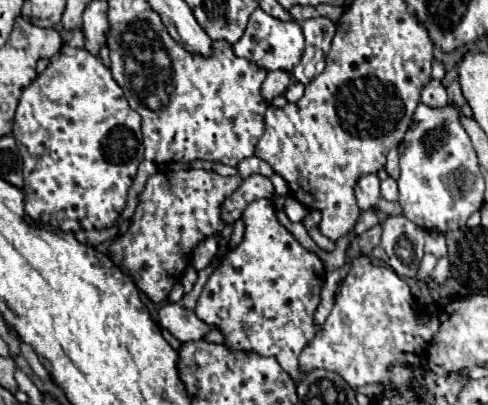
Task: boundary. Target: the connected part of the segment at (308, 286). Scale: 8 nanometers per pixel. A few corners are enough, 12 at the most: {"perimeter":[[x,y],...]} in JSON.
{"perimeter":[[243,211],[243,243],[195,315],[229,351],[275,357],[301,383],[323,261],[277,221]]}

